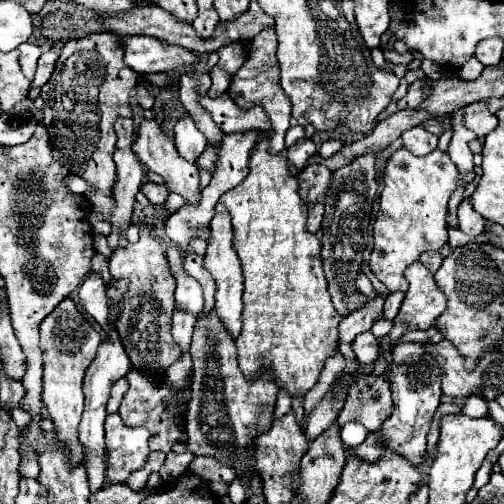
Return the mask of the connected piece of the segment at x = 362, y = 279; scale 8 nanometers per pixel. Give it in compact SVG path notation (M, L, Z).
M362 272L359 273L358 279L356 280L356 287L358 291L363 293L369 300L375 298L375 289L369 278Z

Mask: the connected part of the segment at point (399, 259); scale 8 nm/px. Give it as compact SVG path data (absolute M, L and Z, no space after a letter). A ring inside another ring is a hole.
M398 149L384 171L384 191L380 195L380 211L374 223L374 251L370 255L370 271L392 291L406 293L408 281L404 269L424 251L436 251L448 241L446 213L448 199L454 193L460 173L448 153L434 149L424 157Z

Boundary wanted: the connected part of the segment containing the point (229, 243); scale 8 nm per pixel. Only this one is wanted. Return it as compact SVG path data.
M216 203L216 213L210 221L210 241L208 241L208 249L204 255L204 267L212 273L212 277L216 279L216 313L220 313L220 319L224 321L224 325L228 327L228 331L238 337L242 321L240 321L240 313L242 313L242 291L244 291L244 281L242 281L242 265L238 259L238 253L234 249L234 231L232 231L232 217L228 213L228 207L222 203Z

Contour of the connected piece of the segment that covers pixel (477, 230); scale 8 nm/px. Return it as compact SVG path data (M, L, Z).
M466 197L458 207L458 223L460 229L472 237L478 237L484 231L484 219L478 213L474 213L470 197Z

